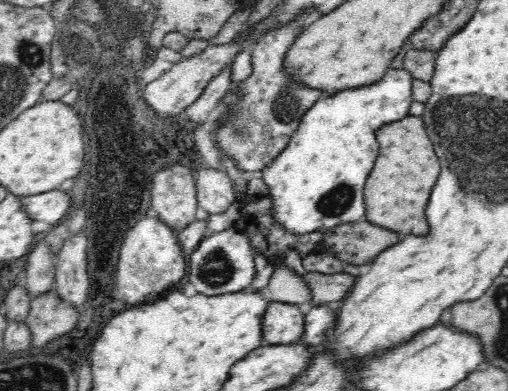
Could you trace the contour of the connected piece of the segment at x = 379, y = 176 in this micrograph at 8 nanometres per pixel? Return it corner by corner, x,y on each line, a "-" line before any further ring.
408,115
380,127
376,131
380,152
375,167
365,183
365,221
397,232
402,237
427,235
429,223
425,219
425,207
429,203
431,189
439,177
439,161
433,144
425,131
421,116

